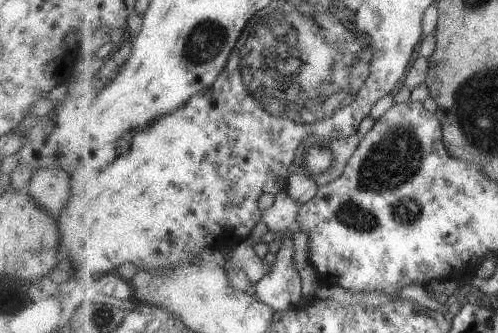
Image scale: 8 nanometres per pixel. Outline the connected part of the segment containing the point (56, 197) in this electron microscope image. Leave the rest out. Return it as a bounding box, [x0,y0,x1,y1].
[27,169,70,218]

